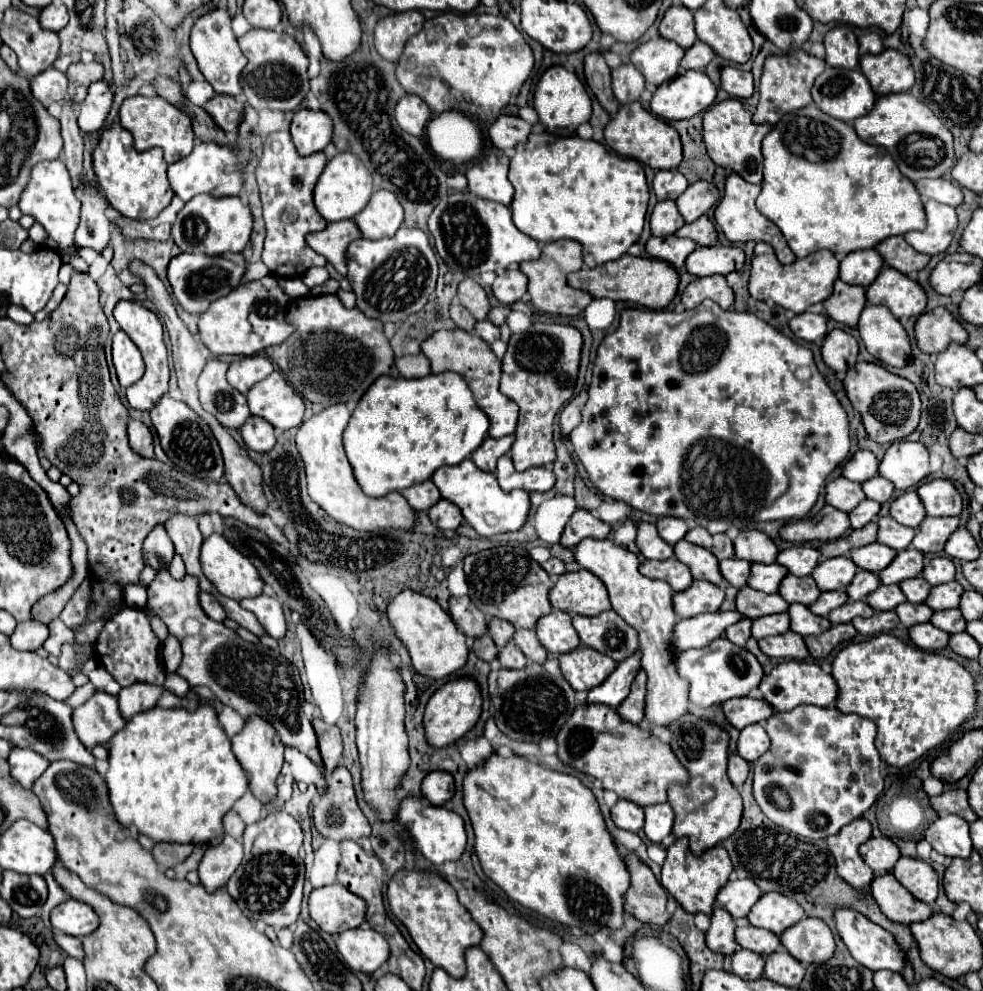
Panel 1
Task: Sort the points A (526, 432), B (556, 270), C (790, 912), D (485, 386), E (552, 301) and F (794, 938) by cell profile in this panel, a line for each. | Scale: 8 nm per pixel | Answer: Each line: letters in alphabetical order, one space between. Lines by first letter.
A
B E
C
D
F

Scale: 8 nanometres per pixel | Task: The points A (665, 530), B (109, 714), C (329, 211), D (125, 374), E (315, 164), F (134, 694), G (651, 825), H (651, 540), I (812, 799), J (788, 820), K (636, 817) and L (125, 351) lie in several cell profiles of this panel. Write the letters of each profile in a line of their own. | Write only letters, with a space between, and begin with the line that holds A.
A
B
C
D L
E
F
G
H
I J
K

